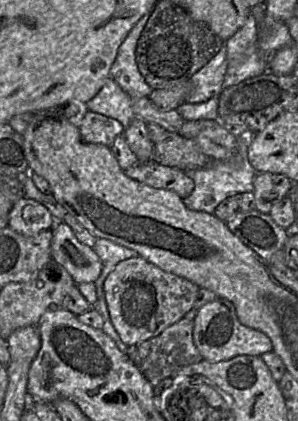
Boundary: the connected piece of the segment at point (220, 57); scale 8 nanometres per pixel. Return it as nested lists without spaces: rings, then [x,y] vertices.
[[[222,45],[220,51],[189,79],[192,86],[186,103],[196,104],[217,97],[223,89],[226,70],[227,57]]]

